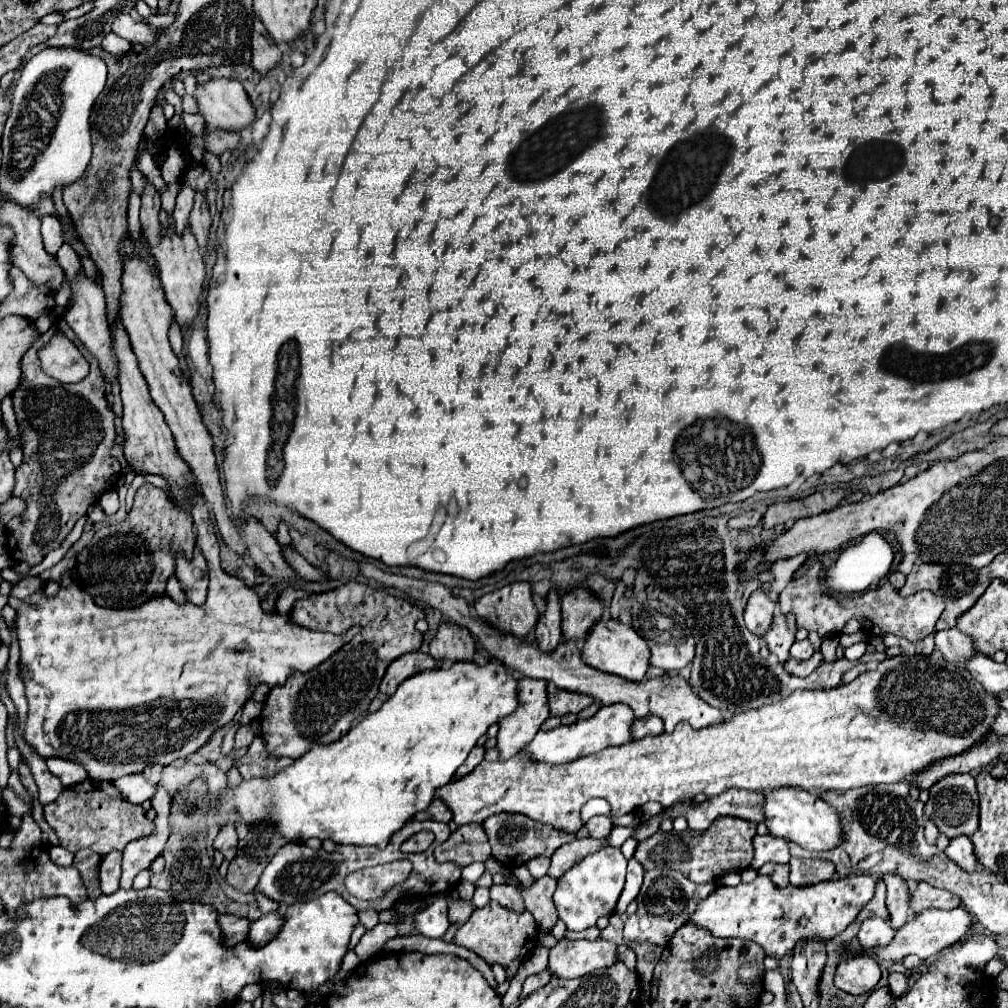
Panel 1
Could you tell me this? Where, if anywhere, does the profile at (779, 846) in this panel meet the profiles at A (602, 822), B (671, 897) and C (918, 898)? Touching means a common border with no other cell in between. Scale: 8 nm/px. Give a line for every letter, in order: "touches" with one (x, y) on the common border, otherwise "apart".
A: apart
B: apart
C: apart

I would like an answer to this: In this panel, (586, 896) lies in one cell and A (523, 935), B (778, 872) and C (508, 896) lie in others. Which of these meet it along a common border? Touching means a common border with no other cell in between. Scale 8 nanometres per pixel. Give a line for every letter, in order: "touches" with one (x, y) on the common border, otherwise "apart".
A: apart
B: apart
C: apart

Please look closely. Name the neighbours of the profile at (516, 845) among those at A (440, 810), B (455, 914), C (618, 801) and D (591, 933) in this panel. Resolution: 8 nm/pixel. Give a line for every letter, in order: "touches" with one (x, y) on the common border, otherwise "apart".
A: apart
B: apart
C: touches (532, 819)
D: apart

